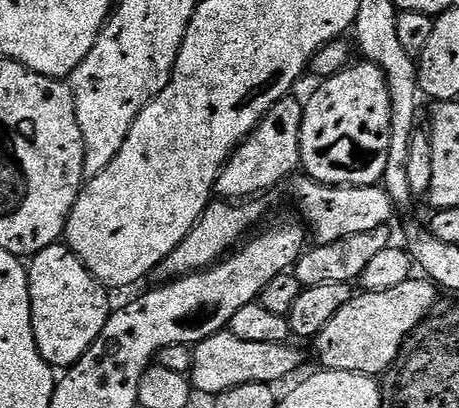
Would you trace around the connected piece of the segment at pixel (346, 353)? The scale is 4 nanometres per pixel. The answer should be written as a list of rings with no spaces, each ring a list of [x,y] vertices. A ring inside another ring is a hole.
[[[412,278],[389,290],[360,292],[360,296],[359,293],[352,295],[351,300],[329,318],[327,325],[314,337],[313,344],[324,369],[379,378],[386,368],[396,367],[408,336],[432,315],[437,288],[426,278]]]

